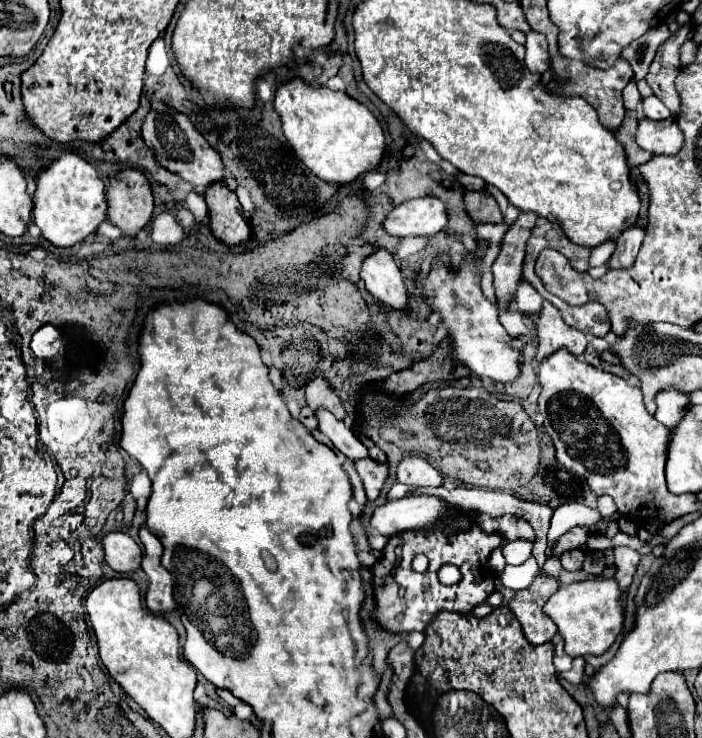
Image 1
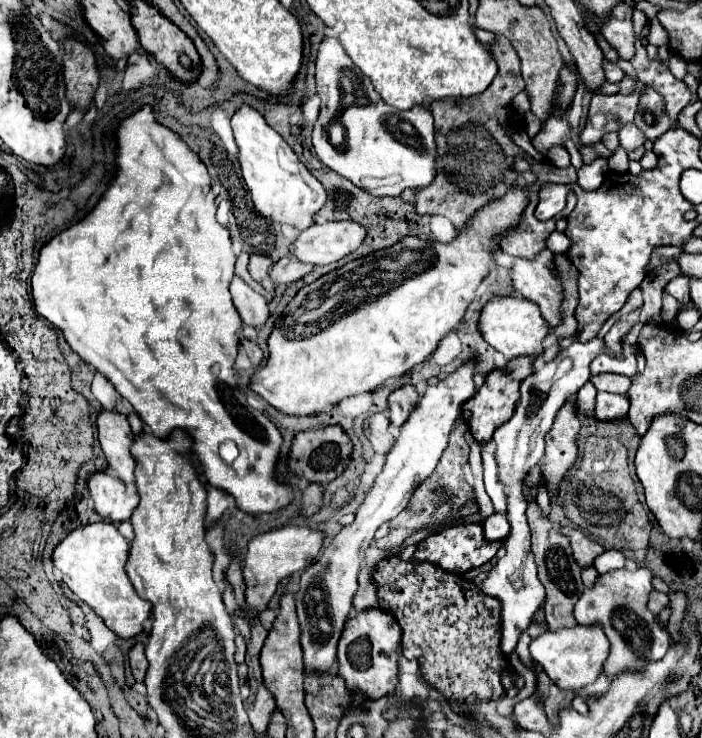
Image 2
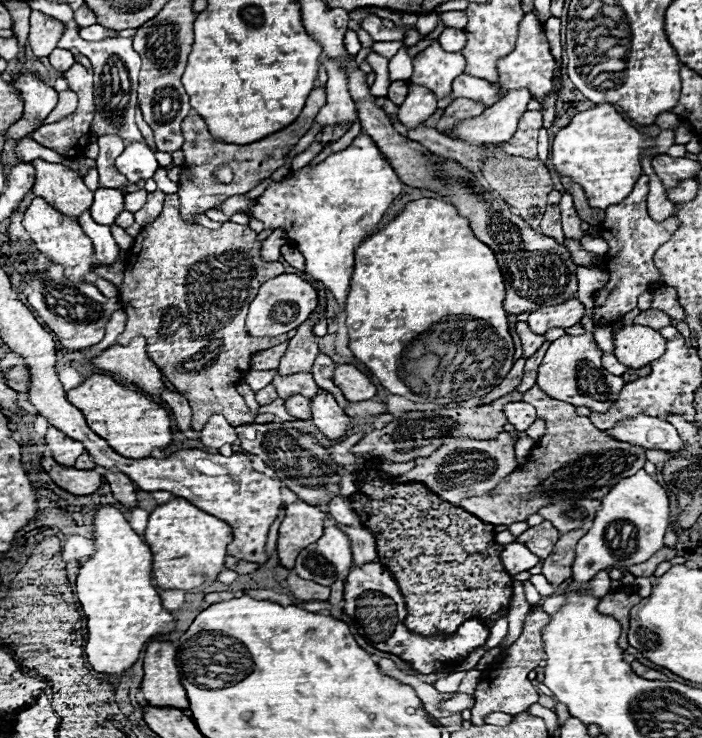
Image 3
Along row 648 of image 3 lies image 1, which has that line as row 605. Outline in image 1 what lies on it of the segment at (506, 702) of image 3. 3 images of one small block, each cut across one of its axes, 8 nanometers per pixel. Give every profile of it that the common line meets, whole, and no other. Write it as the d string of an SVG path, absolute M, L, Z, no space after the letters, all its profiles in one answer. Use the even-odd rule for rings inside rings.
M536 576L526 590L516 590L510 600L510 610L520 620L524 636L532 644L550 642L556 634L556 624L542 612L546 600L558 590L558 582L550 576Z

